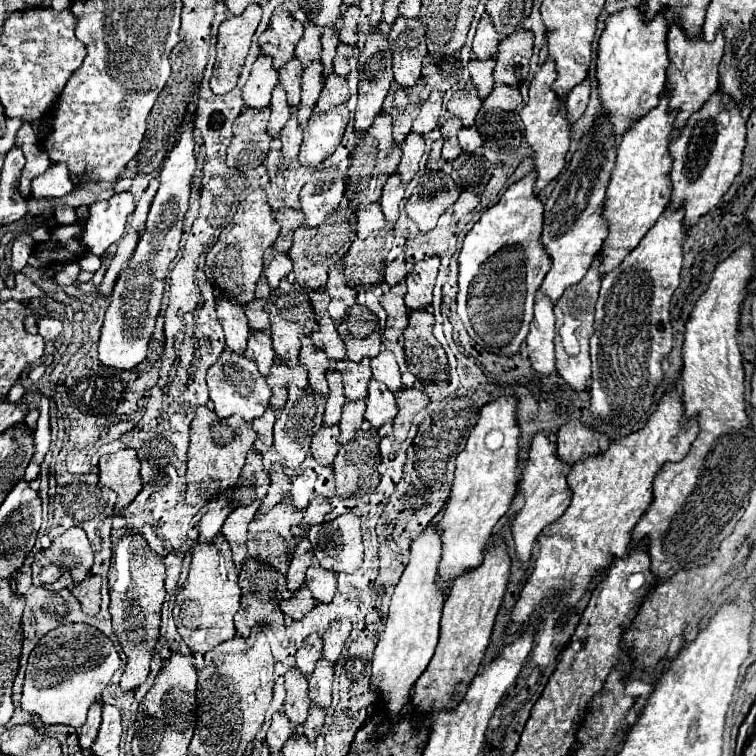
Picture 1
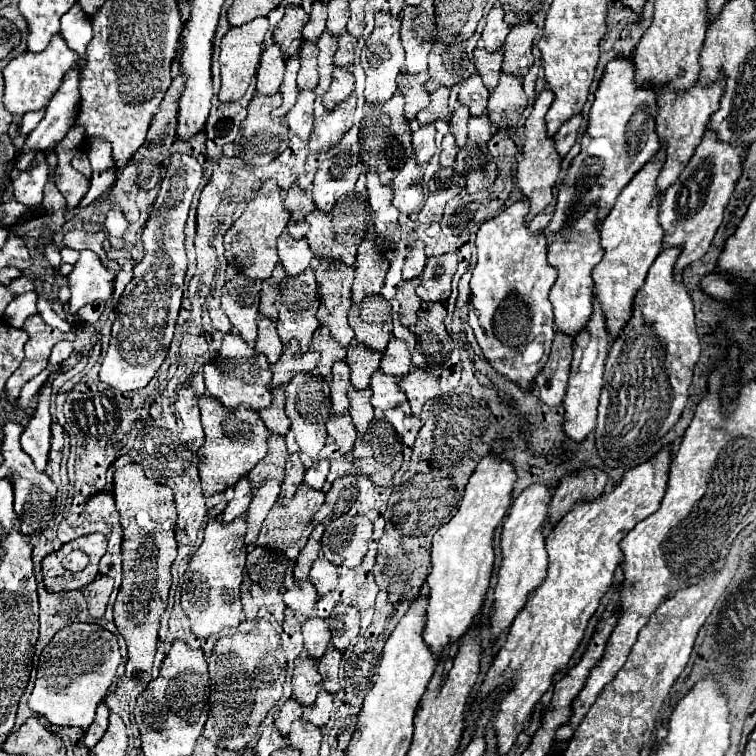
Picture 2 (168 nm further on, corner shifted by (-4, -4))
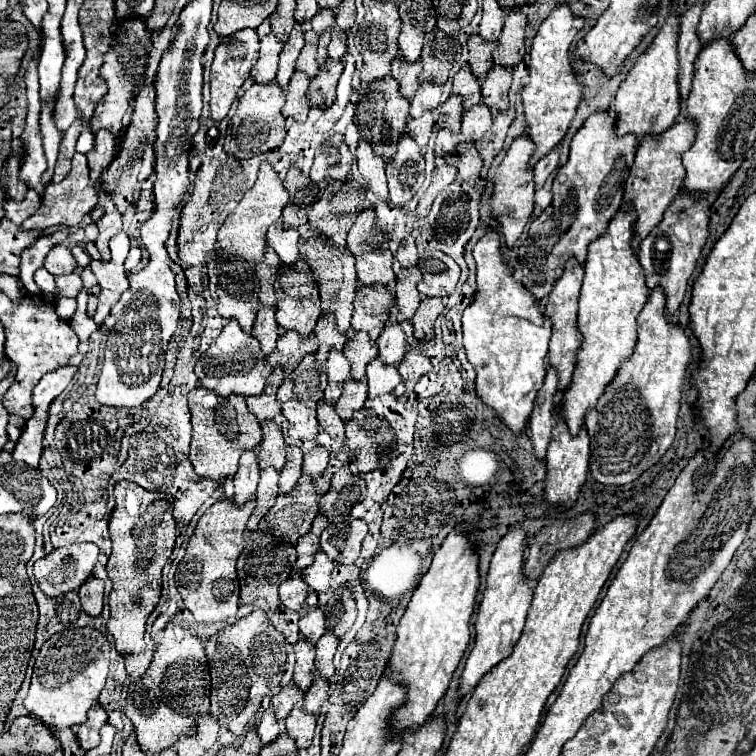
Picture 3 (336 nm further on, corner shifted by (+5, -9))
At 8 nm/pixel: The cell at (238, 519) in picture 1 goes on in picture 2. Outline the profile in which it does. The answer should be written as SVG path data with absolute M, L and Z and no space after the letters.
M269 479L269 481L265 481L265 483L257 489L257 493L255 493L253 501L251 501L251 505L249 505L247 513L245 513L247 525L249 525L247 535L245 535L245 543L247 543L249 547L255 545L257 535L259 535L259 529L261 529L267 513L269 513L271 507L275 505L277 497L279 497L279 487L281 487L279 481Z

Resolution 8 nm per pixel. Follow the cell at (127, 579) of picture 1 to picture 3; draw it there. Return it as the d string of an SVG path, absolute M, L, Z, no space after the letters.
M132 480L114 484L116 506L110 516L112 554L106 570L112 580L108 632L114 636L118 654L140 654L146 650L144 626L150 612L156 608L162 590L162 568L172 554L176 540L176 520L172 516L174 498L162 492L148 492Z

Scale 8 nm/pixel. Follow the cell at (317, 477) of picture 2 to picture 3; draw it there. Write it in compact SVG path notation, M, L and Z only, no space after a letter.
M316 446L312 452L308 452L308 454L304 456L302 472L304 472L304 474L310 474L310 476L316 476L316 474L322 474L322 472L324 472L326 464L328 464L328 450Z

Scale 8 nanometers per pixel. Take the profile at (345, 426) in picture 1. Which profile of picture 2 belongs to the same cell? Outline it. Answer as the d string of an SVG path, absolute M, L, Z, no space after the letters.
M349 385L349 415L353 419L353 425L357 427L359 433L365 433L369 427L369 421L373 419L373 407L371 407L371 389L353 389L353 385Z

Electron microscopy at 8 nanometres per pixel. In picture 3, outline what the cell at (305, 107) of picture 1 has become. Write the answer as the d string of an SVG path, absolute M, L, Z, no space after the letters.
M318 10L318 14L310 22L312 30L318 35L318 64L324 64L328 60L327 46L331 40L332 28L334 28L334 12L332 10Z

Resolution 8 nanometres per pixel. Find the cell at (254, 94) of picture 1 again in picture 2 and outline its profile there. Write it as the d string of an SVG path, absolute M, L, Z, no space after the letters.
M273 43L263 51L259 69L257 69L257 91L261 95L277 93L285 73L285 57L281 55L279 47Z

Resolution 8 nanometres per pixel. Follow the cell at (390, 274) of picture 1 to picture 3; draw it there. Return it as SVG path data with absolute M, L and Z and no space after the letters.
M410 236L410 238L406 238L406 240L398 246L396 260L398 260L400 268L412 268L412 266L416 266L416 264L418 264L418 254L416 254L416 246L414 246L412 236Z

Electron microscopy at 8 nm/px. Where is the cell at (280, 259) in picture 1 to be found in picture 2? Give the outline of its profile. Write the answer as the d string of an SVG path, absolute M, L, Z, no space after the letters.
M281 233L277 239L277 249L279 249L279 261L283 263L287 275L297 275L311 267L313 253L307 245L307 239L293 239L289 233Z

